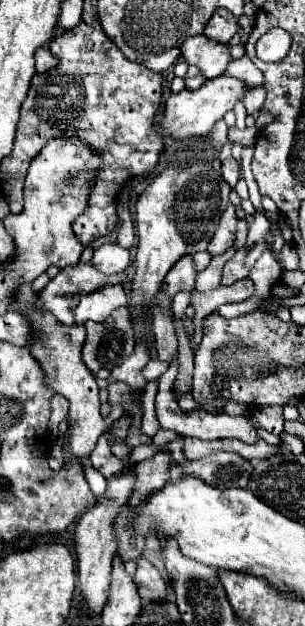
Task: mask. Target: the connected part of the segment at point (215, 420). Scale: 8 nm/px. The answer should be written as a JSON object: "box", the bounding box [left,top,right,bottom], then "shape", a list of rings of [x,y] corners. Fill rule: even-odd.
{"box":[156,363,258,443],"shape":[[[170,363],[168,371],[160,377],[160,387],[158,387],[158,395],[156,395],[156,417],[160,421],[162,429],[172,429],[180,435],[190,435],[190,437],[198,437],[198,439],[224,439],[224,437],[234,437],[234,439],[244,439],[244,443],[252,443],[252,439],[258,439],[258,429],[254,427],[254,423],[250,421],[250,417],[238,415],[238,417],[230,417],[230,415],[212,415],[206,411],[182,411],[176,403],[172,385],[174,379],[178,375],[178,363]]]}

